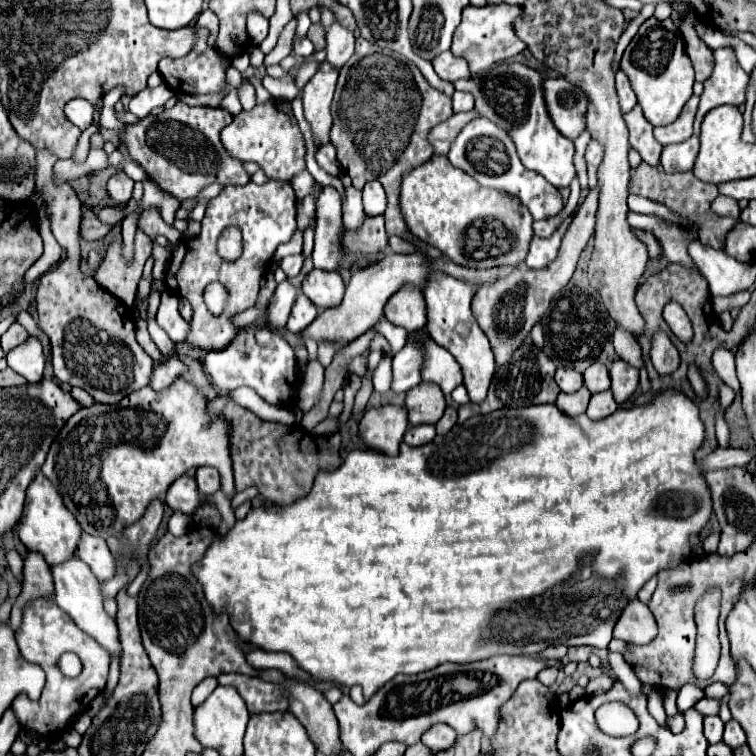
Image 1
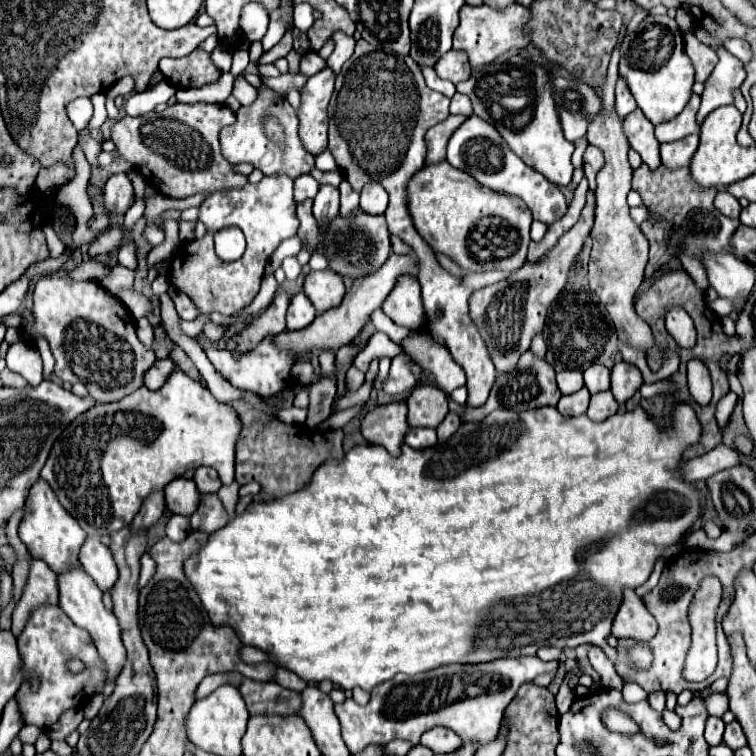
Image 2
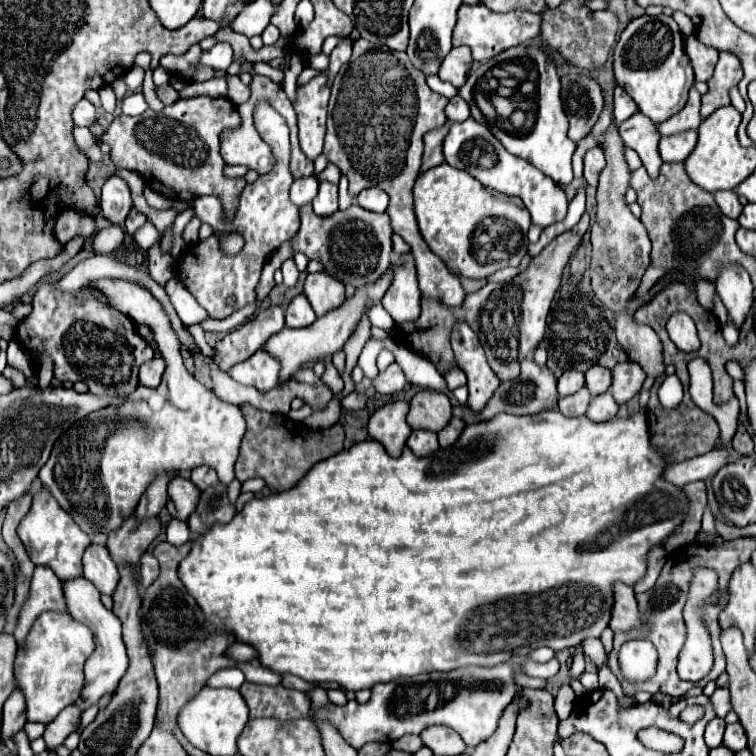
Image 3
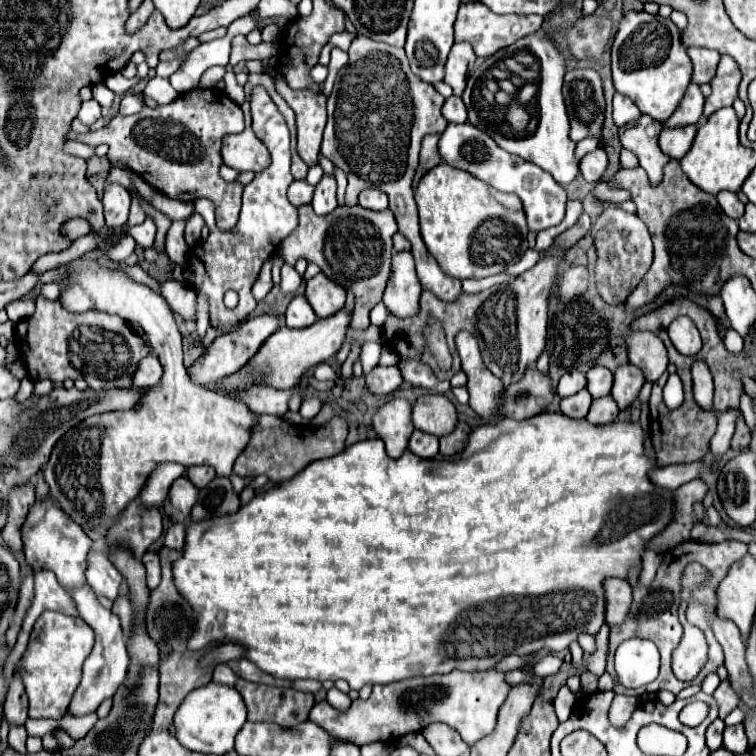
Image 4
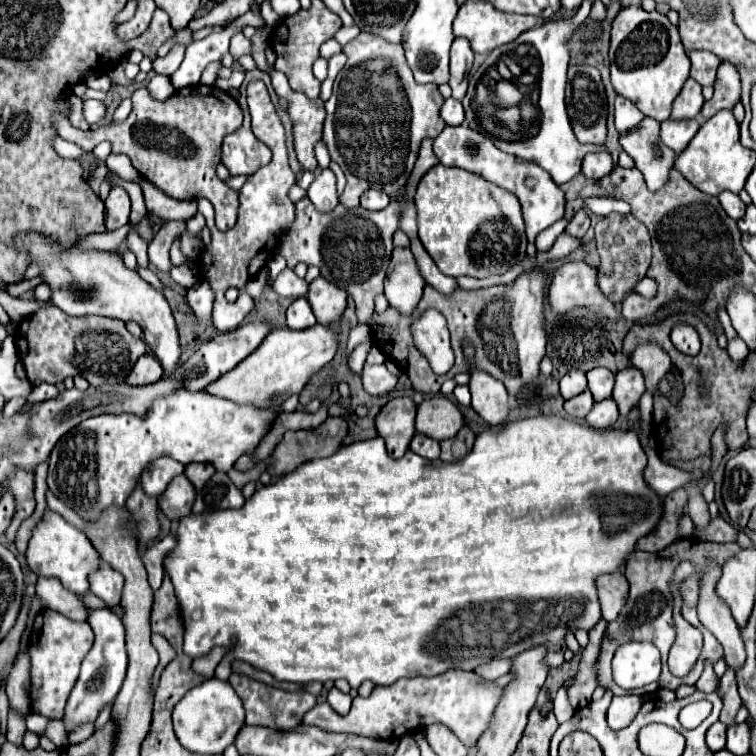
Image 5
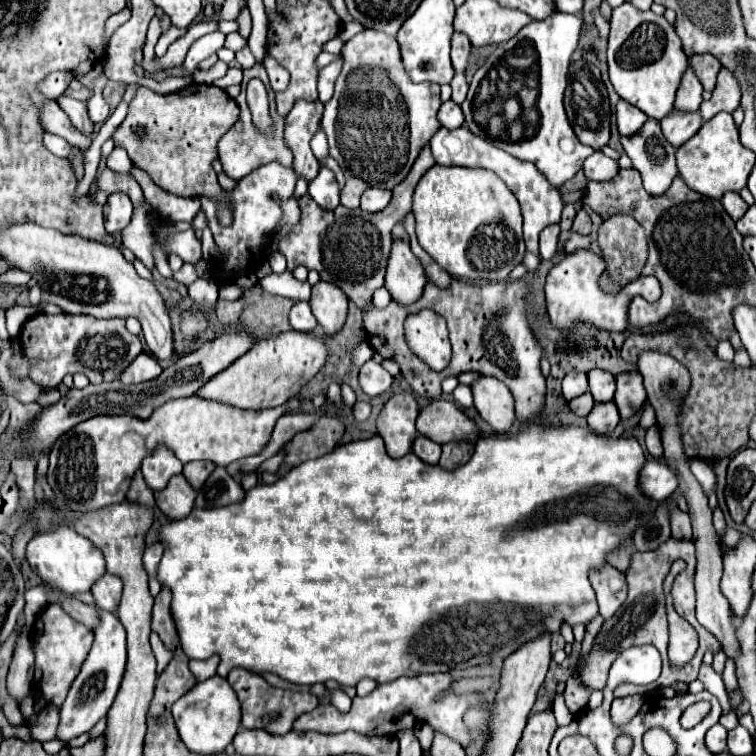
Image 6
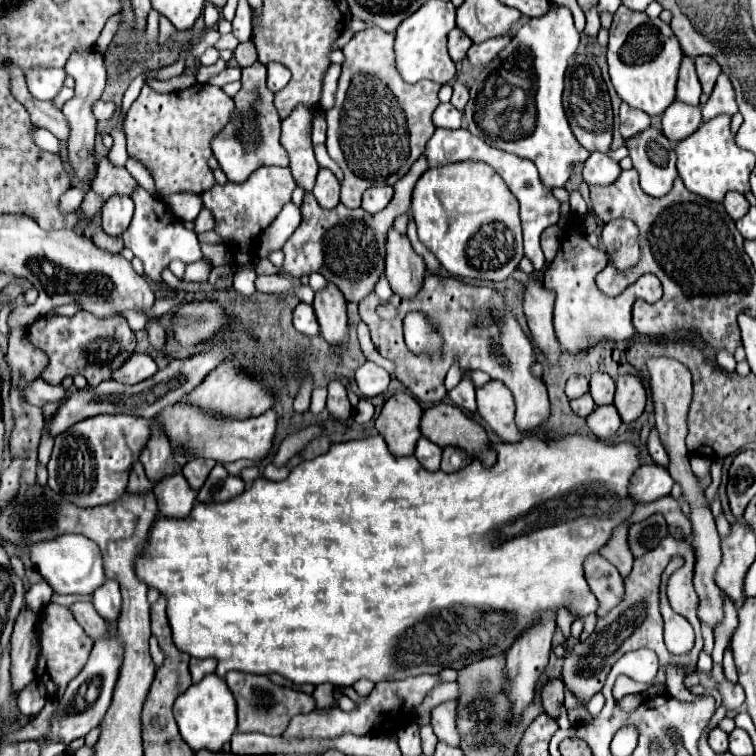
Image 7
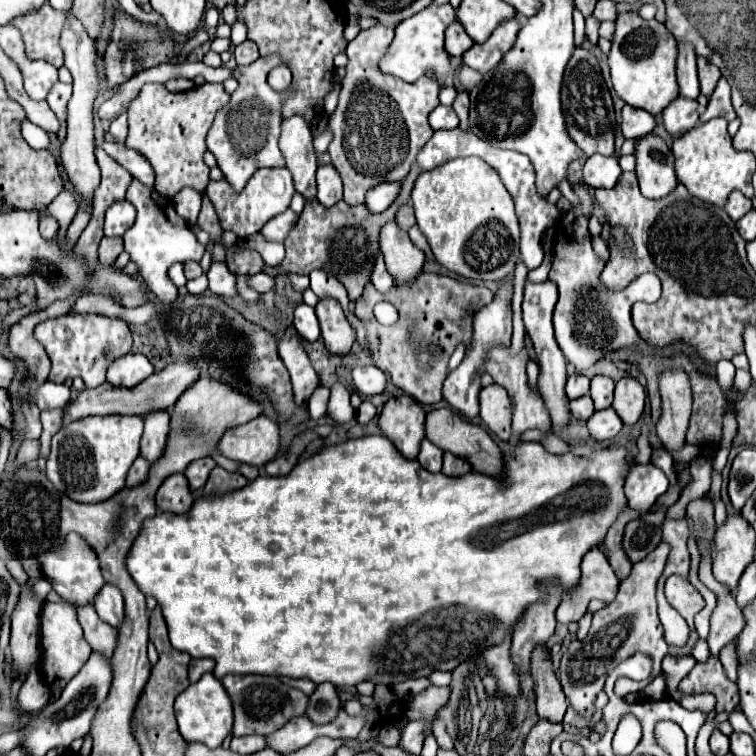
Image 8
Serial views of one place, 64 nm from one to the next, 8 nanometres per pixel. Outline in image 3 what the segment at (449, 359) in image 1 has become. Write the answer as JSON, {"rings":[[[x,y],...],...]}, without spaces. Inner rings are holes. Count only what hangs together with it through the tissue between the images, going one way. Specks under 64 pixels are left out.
{"rings":[[[454,368],[454,372],[450,370],[450,372],[446,372],[444,374],[444,378],[446,378],[446,382],[448,382],[448,388],[450,390],[454,390],[454,388],[458,388],[458,386],[464,386],[466,384],[466,374],[460,370],[460,368]]]}

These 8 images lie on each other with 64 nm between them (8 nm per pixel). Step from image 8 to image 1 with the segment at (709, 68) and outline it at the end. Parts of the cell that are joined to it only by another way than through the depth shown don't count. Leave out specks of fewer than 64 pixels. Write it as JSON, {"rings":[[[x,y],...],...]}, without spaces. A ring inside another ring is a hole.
{"rings":[[[690,12],[688,18],[682,20],[682,24],[680,24],[680,32],[686,42],[686,54],[690,56],[694,70],[696,70],[696,82],[704,82],[712,74],[714,56],[712,56],[712,50],[698,38],[698,34],[694,30],[694,26],[696,26],[694,20],[696,20],[696,14]]]}

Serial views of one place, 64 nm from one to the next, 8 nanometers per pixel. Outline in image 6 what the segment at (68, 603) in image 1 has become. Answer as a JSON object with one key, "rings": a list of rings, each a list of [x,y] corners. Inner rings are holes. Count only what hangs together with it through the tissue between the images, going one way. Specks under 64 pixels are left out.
{"rings":[[[100,612],[100,626],[94,632],[94,644],[92,650],[82,664],[80,674],[70,686],[70,692],[60,706],[60,722],[58,722],[58,732],[56,738],[62,742],[70,742],[72,738],[88,732],[94,728],[94,724],[106,716],[108,708],[114,702],[114,696],[118,692],[124,666],[126,666],[126,632],[120,626],[120,620],[110,614],[110,612]]]}

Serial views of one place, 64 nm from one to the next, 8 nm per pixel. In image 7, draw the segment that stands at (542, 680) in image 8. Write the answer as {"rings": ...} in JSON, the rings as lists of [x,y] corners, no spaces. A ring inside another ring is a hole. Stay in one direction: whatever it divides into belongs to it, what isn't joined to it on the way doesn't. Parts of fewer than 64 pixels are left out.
{"rings":[[[548,680],[542,688],[544,714],[554,716],[554,720],[556,720],[560,716],[562,704],[564,704],[564,684],[562,684],[562,680]]]}

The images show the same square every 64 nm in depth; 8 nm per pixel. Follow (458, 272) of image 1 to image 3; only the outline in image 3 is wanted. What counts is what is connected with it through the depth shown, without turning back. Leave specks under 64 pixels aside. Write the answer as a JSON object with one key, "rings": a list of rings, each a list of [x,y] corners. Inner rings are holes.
{"rings":[[[390,268],[376,284],[358,288],[356,294],[354,294],[350,300],[346,300],[340,308],[328,312],[326,316],[318,318],[314,324],[310,324],[310,326],[306,326],[306,328],[298,328],[298,330],[282,328],[278,334],[270,336],[270,338],[268,338],[268,344],[264,344],[264,352],[268,352],[270,356],[276,356],[276,358],[280,360],[280,384],[292,380],[294,372],[296,372],[298,368],[302,368],[304,364],[316,362],[316,360],[324,360],[324,358],[336,354],[338,350],[342,350],[342,346],[346,344],[346,340],[348,340],[350,334],[354,332],[354,328],[356,328],[356,324],[358,324],[358,320],[360,320],[360,314],[362,314],[366,308],[374,306],[378,300],[382,300],[382,296],[384,296],[384,292],[388,290],[390,282],[392,282],[392,268]]]}

